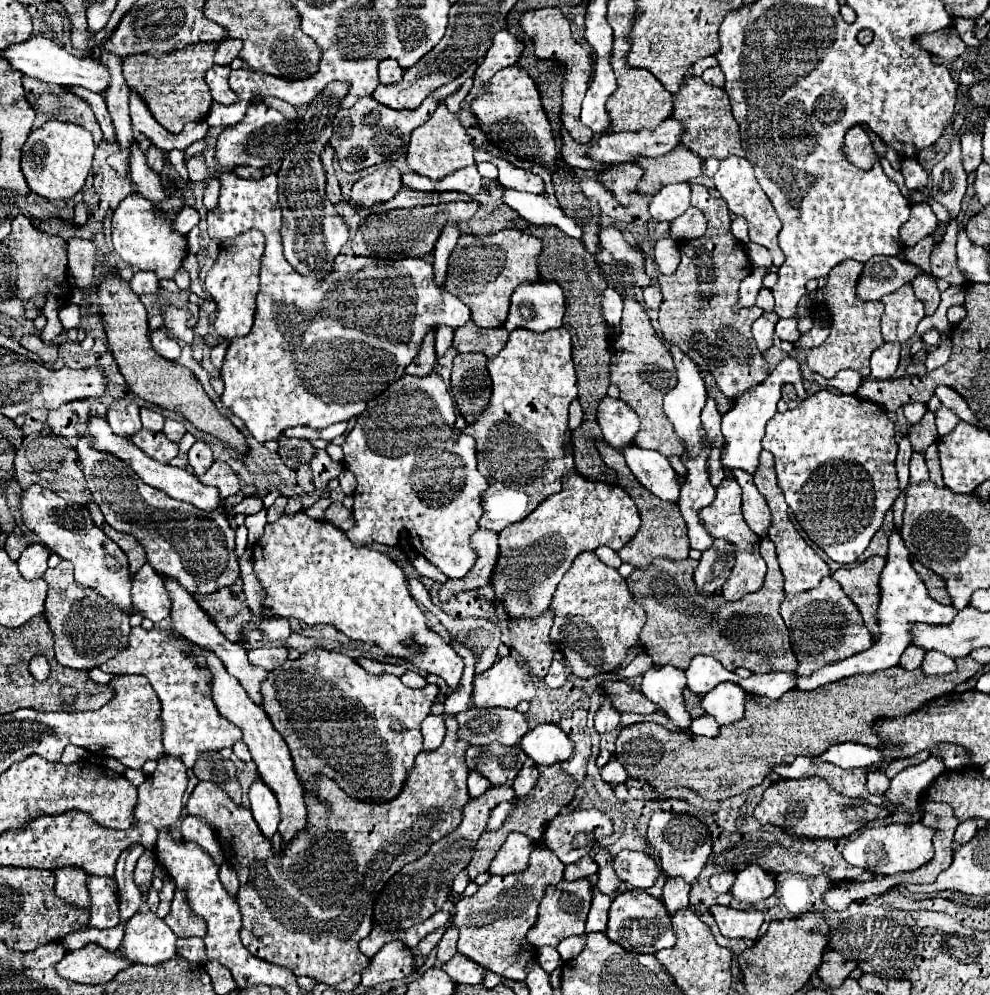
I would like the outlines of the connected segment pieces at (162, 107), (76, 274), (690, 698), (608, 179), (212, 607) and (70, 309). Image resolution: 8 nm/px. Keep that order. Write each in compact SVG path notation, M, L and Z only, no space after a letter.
M188 44L186 48L170 52L158 60L146 54L134 54L126 58L124 78L130 90L146 102L152 116L156 116L168 132L180 132L184 124L204 120L213 102L210 89L204 82L204 74L212 68L214 50L216 44Z
M70 238L68 240L68 270L74 278L76 288L96 288L96 246L92 240Z
M686 688L686 692L684 692L684 704L686 704L686 710L690 710L690 716L692 716L692 718L698 718L698 716L704 714L704 710L700 708L700 698L702 698L702 696L696 696L696 694L692 694L692 692Z
M616 164L616 166L610 166L606 172L602 174L596 174L598 180L602 180L602 184L614 192L616 200L620 204L628 204L630 196L634 190L636 190L636 184L638 180L642 178L642 168L634 166L634 164Z
M220 588L212 594L198 594L194 600L202 610L208 612L208 616L228 640L236 642L240 638L240 630L250 620L250 608L246 602L234 598L230 588Z
M66 304L60 308L60 322L64 326L64 330L72 330L72 328L78 328L80 326L80 318L82 318L82 312L80 312L80 306L76 304Z

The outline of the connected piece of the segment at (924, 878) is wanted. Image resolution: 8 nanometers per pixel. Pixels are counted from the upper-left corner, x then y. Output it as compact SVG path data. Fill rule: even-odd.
M920 804L922 810L922 822L926 826L936 828L934 834L934 846L938 846L934 858L920 870L908 872L908 874L898 874L898 876L886 876L886 882L890 888L900 886L900 884L928 884L934 882L936 876L950 866L954 850L954 830L960 824L958 818L954 816L952 808L946 804Z

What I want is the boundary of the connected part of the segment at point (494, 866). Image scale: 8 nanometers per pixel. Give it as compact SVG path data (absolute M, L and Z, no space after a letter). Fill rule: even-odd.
M512 832L504 840L500 850L496 852L488 872L506 876L506 874L514 874L514 872L526 870L528 868L528 856L530 856L532 848L536 848L536 844L532 840L528 840L520 832Z

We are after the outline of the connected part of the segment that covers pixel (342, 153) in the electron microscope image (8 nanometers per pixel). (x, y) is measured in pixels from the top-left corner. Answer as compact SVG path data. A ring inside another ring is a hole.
M472 64L462 76L458 76L452 82L440 86L436 92L432 92L422 102L422 106L418 110L392 110L392 108L386 108L386 106L378 104L370 96L360 98L348 110L340 110L338 116L334 118L334 134L330 138L330 144L334 146L334 150L338 154L342 170L356 172L356 170L364 170L364 168L374 166L374 164L396 162L398 158L402 158L406 154L412 130L422 126L432 116L432 112L438 106L438 102L442 102L448 94L452 94L456 88L460 88L466 78L474 76L474 70L476 70L476 64Z

